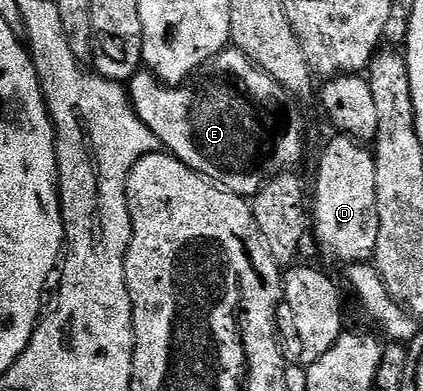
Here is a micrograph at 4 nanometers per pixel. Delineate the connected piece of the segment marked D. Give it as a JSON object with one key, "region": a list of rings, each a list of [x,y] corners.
{"region":[[[340,134],[334,135],[334,137],[334,140],[321,152],[321,161],[317,164],[317,185],[311,188],[311,232],[314,237],[317,235],[317,240],[321,243],[321,248],[327,255],[342,260],[346,266],[363,264],[372,261],[375,242],[379,242],[379,210],[377,209],[377,195],[375,194],[375,162],[377,157],[370,149],[369,152],[365,149],[368,147],[364,143],[354,142],[350,137]]]}

